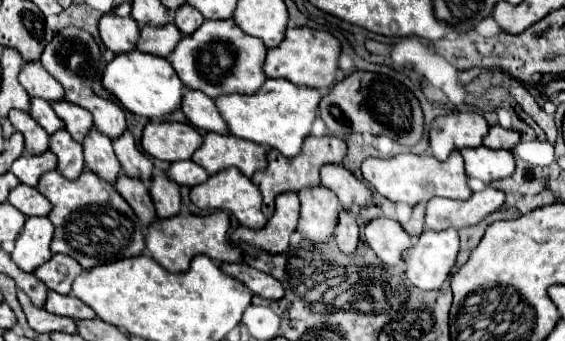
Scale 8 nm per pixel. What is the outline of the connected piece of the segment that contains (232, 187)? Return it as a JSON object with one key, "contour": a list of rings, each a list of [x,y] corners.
{"contour":[[[228,168],[210,176],[204,184],[198,184],[196,188],[190,190],[190,200],[200,210],[226,210],[234,214],[242,226],[248,226],[248,228],[262,228],[266,224],[266,216],[260,210],[262,196],[258,188],[252,184],[252,180],[246,178],[238,168]]]}

